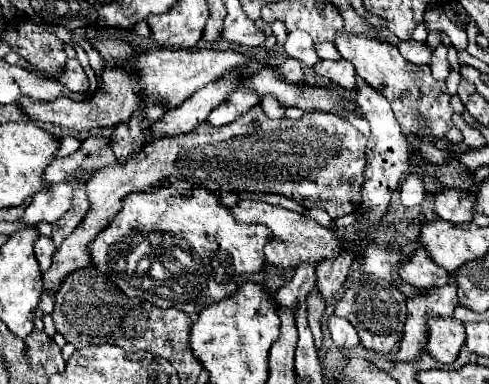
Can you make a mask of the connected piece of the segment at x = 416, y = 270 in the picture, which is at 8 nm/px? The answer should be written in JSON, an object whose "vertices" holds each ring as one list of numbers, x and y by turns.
{"vertices":[[418,247,410,261,402,265,402,279,408,281,408,285,422,287,422,289,434,289,444,287,450,283,450,273,444,273,440,277,434,275,434,261,426,253,424,247]]}

